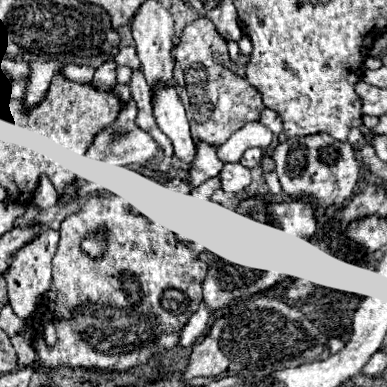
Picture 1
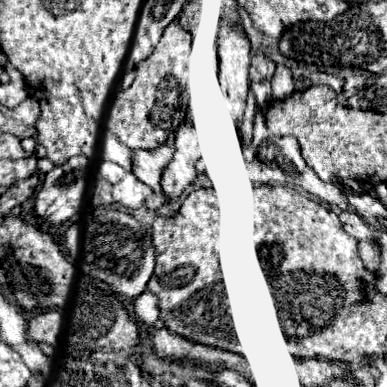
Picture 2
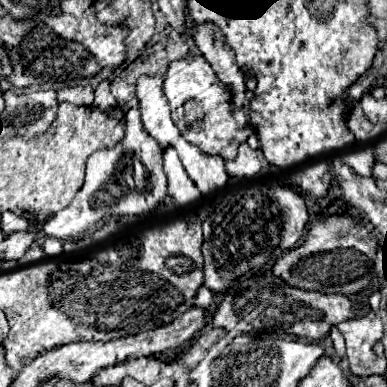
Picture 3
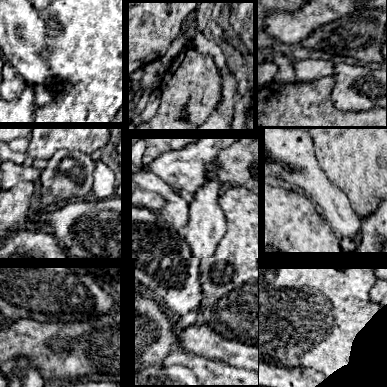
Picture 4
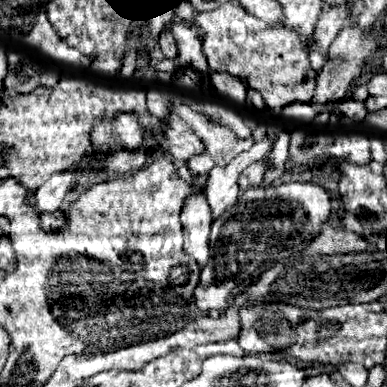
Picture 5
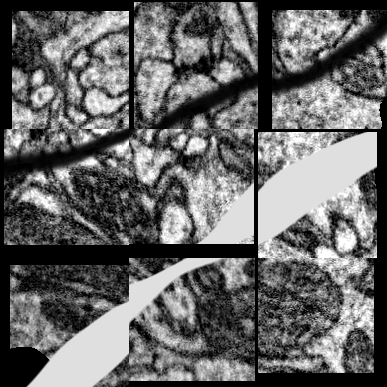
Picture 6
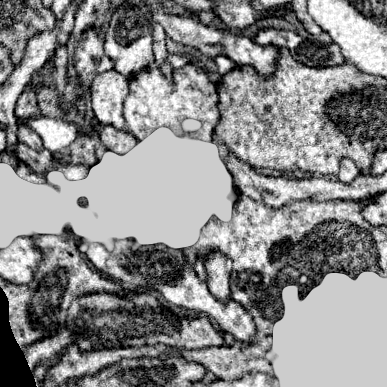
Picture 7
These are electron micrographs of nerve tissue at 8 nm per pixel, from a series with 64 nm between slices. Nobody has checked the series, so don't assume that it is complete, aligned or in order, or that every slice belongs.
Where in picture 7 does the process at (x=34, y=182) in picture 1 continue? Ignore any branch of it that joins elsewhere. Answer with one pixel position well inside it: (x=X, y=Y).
(x=313, y=118)

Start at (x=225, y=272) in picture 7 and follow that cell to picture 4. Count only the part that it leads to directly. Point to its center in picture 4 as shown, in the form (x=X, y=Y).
(x=207, y=228)

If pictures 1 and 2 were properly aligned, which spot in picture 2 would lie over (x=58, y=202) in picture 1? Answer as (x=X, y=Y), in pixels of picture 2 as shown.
(x=326, y=186)

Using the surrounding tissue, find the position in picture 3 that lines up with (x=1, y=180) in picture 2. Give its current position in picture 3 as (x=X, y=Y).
(x=374, y=163)

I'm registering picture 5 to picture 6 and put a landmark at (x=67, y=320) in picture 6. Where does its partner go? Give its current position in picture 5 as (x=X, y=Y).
(x=316, y=337)

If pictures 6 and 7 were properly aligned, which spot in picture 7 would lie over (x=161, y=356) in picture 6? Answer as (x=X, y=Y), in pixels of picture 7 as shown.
(x=219, y=360)

